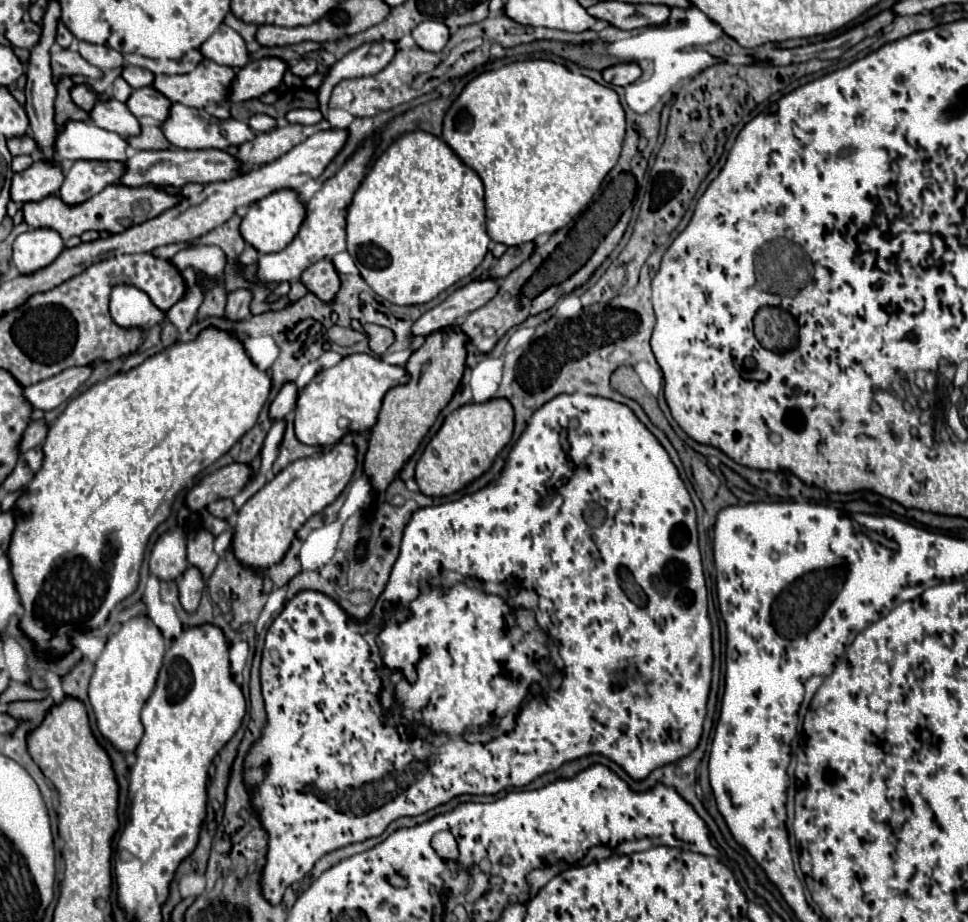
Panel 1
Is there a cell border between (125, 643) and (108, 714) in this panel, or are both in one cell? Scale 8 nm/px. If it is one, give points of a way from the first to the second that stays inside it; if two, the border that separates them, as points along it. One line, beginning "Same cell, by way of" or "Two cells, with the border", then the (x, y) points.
Same cell, by way of (125, 666), (112, 677)

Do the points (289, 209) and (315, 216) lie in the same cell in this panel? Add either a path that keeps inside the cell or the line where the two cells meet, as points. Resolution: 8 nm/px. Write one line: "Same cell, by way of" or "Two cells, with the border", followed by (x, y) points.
Two cells, with the border (260, 254), (280, 252), (294, 240), (294, 237), (298, 234), (298, 231), (302, 226), (302, 221), (304, 221), (304, 217), (306, 216), (305, 203)

